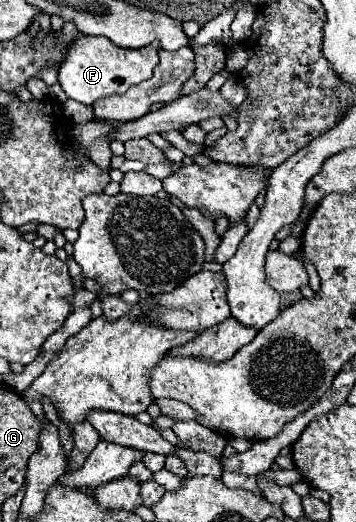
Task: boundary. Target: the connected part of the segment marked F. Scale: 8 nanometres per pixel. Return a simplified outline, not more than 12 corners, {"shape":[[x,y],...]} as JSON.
{"shape":[[82,36],[60,64],[68,98],[92,106],[150,78],[160,42],[126,50]]}

